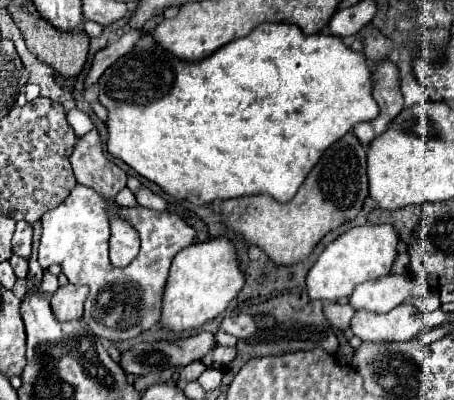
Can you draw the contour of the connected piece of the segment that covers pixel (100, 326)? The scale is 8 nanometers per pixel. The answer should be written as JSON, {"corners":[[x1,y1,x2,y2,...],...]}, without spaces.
{"corners":[[75,186,69,196,45,212,43,236,39,244,39,264,49,268,51,264,61,264,63,274,71,284,89,286,89,298,85,300,83,320,93,334,99,338,119,342,139,336,141,332,153,328,161,318,163,290,169,276,169,266,173,256,193,244,195,230,171,212,157,212,143,206,119,208,117,214,129,222,141,238,141,254,125,266,115,268,109,262,109,210,107,200,93,188]]}

